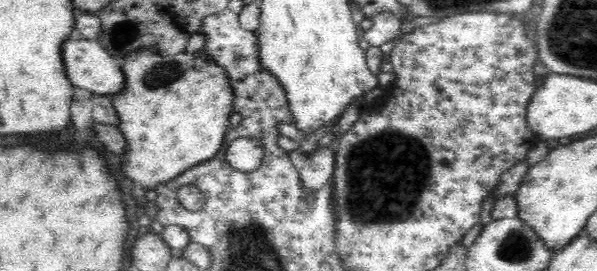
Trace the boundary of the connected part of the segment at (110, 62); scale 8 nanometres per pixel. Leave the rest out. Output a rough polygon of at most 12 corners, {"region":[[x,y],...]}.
{"region":[[68,39],[62,50],[75,87],[123,91],[119,61],[98,39]]}

